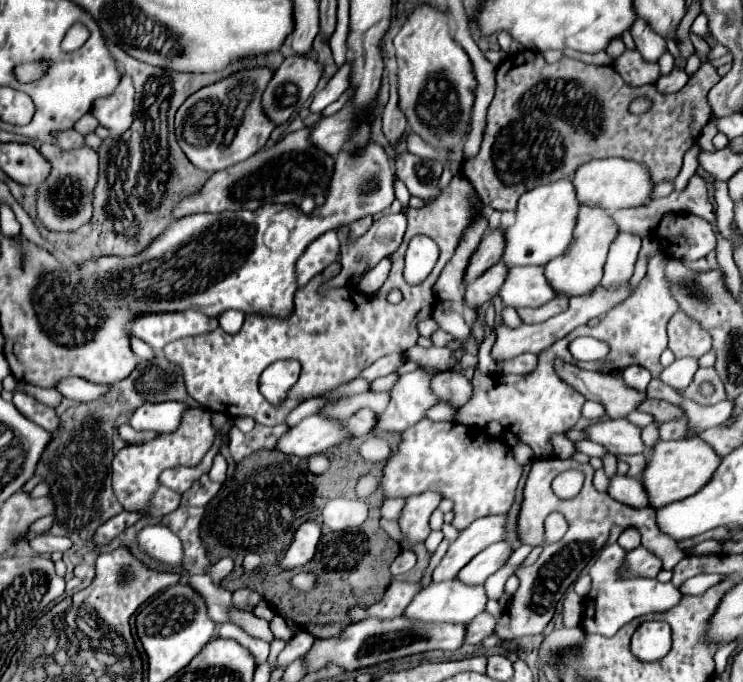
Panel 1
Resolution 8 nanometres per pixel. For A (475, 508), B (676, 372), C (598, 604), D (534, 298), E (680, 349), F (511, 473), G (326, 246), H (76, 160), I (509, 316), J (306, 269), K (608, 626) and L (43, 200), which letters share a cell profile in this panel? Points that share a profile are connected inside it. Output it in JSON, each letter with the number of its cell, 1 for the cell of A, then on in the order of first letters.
{"A":1,"B":2,"C":3,"D":4,"E":5,"F":1,"G":6,"H":7,"I":8,"J":6,"K":3,"L":7}

